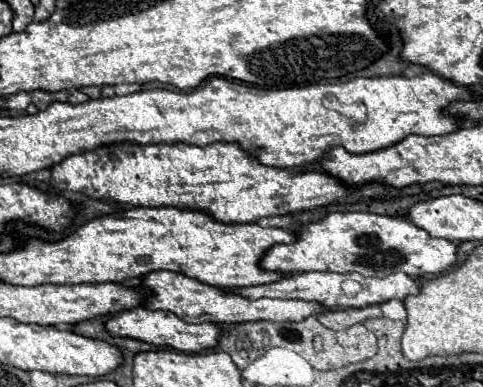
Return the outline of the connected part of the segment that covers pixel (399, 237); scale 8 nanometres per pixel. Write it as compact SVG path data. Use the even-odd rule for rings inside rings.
M332 212L322 222L308 224L304 232L298 232L298 240L292 244L276 244L262 258L262 268L282 270L284 274L296 272L358 272L362 276L388 276L392 272L404 272L408 276L442 274L456 262L458 246L446 238L430 238L430 234L414 226L406 218L380 216L370 212Z

